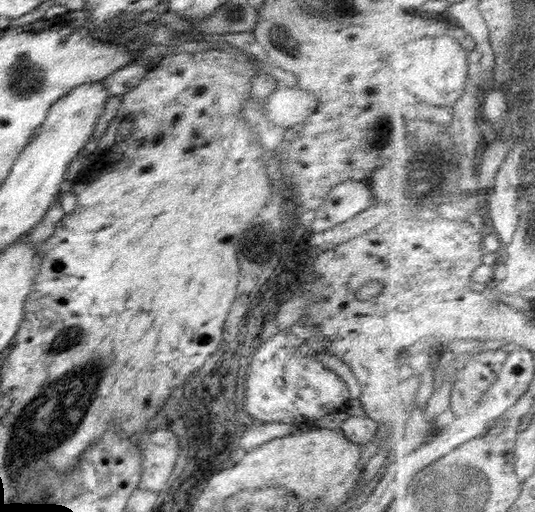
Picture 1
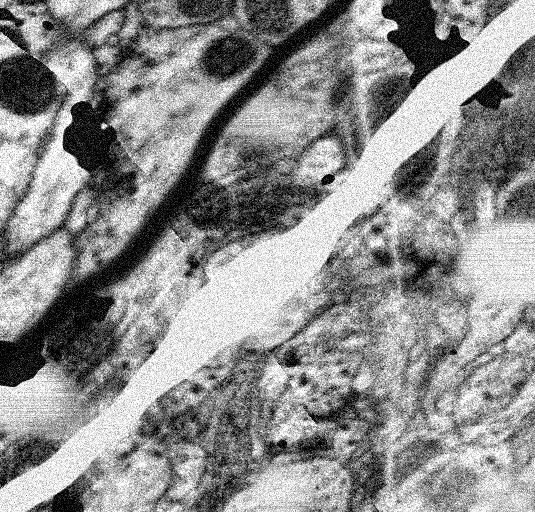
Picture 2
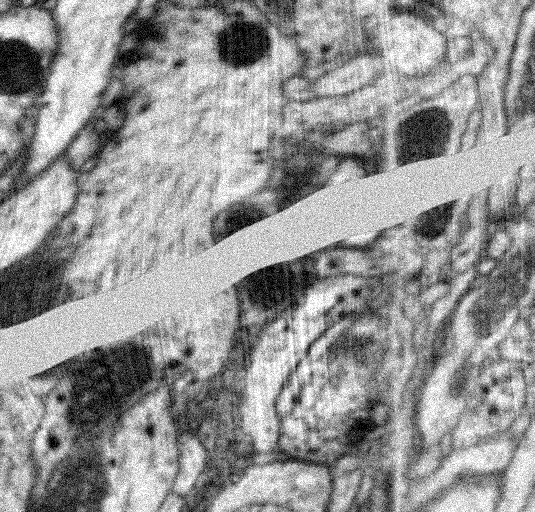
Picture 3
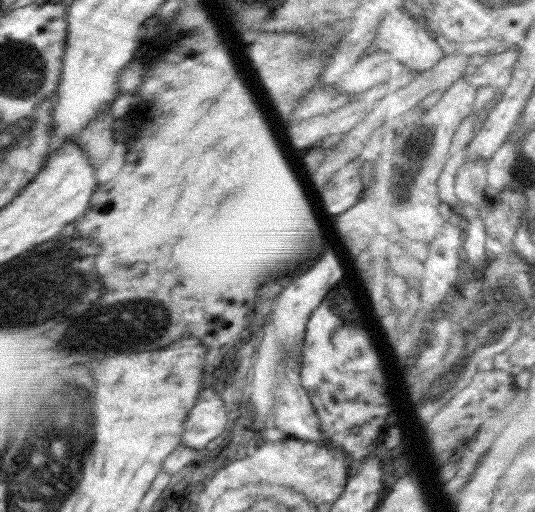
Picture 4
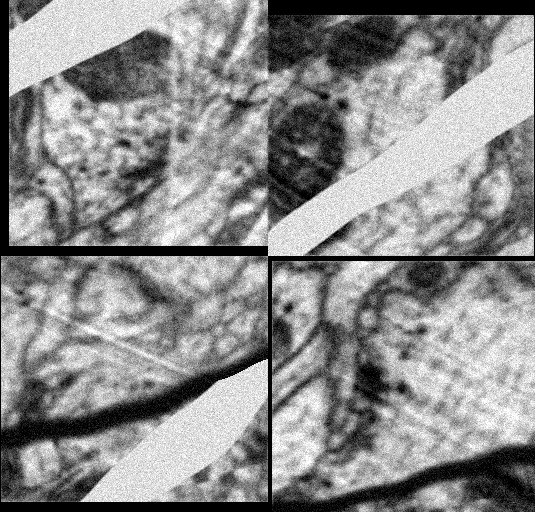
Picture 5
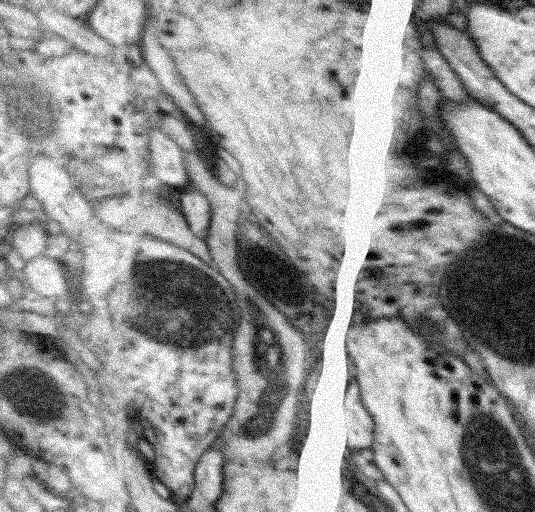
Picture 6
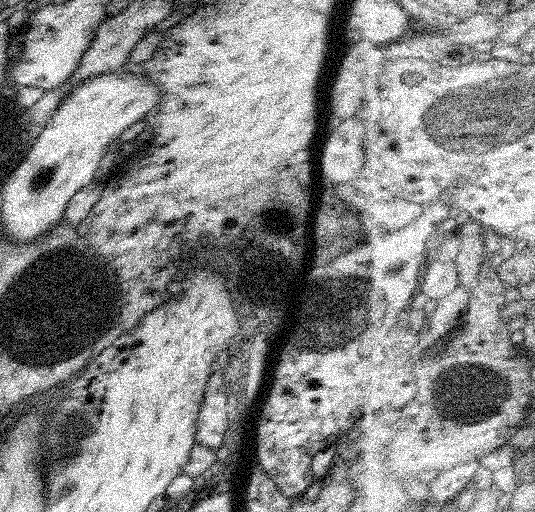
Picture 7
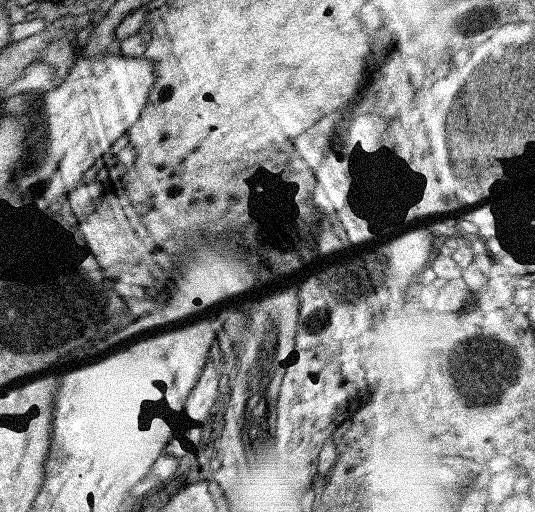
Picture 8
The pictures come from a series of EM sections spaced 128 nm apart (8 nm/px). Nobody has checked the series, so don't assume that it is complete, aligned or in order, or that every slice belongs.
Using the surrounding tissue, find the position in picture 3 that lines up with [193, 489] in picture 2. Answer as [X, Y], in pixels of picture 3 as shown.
[188, 491]

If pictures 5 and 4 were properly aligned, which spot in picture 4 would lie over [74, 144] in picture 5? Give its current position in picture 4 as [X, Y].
[334, 391]

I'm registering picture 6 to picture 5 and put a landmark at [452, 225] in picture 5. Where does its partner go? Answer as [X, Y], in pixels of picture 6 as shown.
[389, 474]

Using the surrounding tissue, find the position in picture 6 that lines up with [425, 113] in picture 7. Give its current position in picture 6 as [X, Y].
[81, 109]

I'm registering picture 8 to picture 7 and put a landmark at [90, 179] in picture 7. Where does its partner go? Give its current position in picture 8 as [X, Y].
[79, 195]

